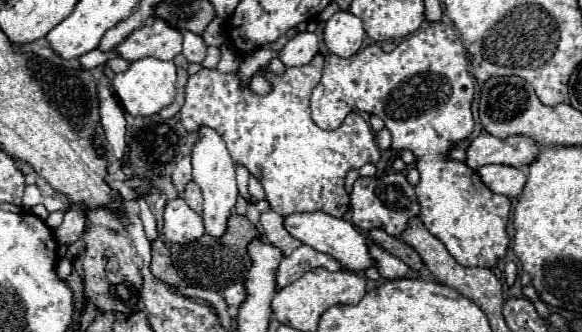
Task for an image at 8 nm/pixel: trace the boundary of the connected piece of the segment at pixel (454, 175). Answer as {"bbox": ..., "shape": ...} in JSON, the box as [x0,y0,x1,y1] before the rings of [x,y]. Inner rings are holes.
{"bbox":[311,23,511,267],"shape":[[[431,23],[427,29],[417,31],[409,39],[401,41],[391,53],[383,53],[377,43],[367,45],[355,55],[343,59],[333,53],[323,53],[325,67],[323,77],[311,93],[311,117],[321,129],[337,129],[343,119],[353,111],[365,111],[381,117],[385,127],[391,133],[391,149],[393,151],[411,151],[415,155],[415,165],[419,169],[419,185],[415,187],[419,199],[419,219],[423,225],[447,247],[447,251],[461,265],[477,265],[477,267],[495,267],[501,261],[509,247],[507,221],[511,211],[511,201],[505,195],[493,193],[481,177],[467,169],[465,163],[449,159],[449,151],[465,141],[473,133],[473,77],[469,73],[469,63],[465,57],[465,47],[457,33],[445,23]]]}

